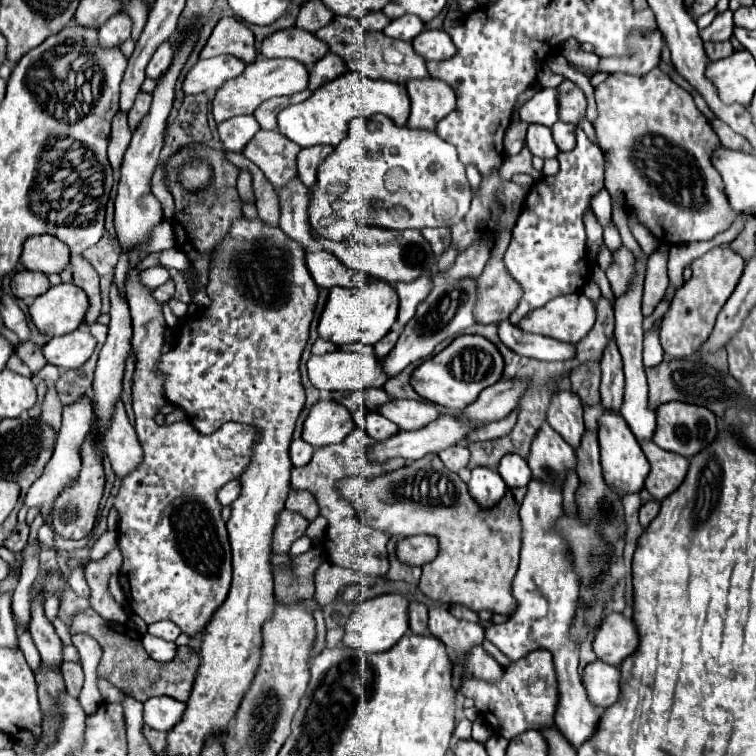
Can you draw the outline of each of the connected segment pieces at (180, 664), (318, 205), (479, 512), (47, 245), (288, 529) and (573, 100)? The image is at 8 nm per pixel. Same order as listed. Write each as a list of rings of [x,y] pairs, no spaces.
[[[88,608],[82,614],[76,614],[72,618],[72,628],[70,634],[84,632],[90,634],[104,650],[104,656],[98,666],[98,676],[120,688],[124,694],[134,696],[136,700],[144,702],[152,696],[172,696],[180,702],[186,702],[190,696],[190,688],[194,684],[196,670],[200,666],[198,654],[190,646],[178,646],[178,652],[174,660],[166,664],[158,664],[156,660],[150,660],[150,656],[144,652],[140,644],[140,632],[134,628],[126,628],[126,624],[118,622],[108,622],[102,616],[98,616],[92,608]]]
[[[374,114],[370,118],[350,120],[346,140],[342,140],[318,168],[318,184],[310,196],[308,220],[316,234],[340,242],[350,238],[364,224],[392,230],[422,230],[428,226],[450,228],[466,216],[470,200],[472,188],[458,160],[458,152],[450,142],[442,140],[434,130],[396,126],[388,116]]]
[[[426,454],[378,480],[344,478],[336,488],[344,498],[352,500],[360,520],[372,528],[398,536],[432,534],[438,538],[440,552],[432,562],[422,566],[418,584],[430,600],[444,604],[460,602],[476,612],[484,608],[496,614],[514,612],[510,588],[520,564],[522,528],[518,510],[526,496],[526,486],[508,488],[496,506],[480,508],[460,476],[444,468],[436,454]]]
[[[50,234],[32,236],[24,242],[20,260],[28,270],[36,270],[44,274],[52,274],[52,272],[60,274],[64,268],[70,266],[70,248],[62,240]]]
[[[282,510],[280,518],[278,518],[278,526],[274,530],[274,542],[272,542],[274,552],[276,554],[288,554],[292,542],[298,540],[300,536],[304,536],[306,528],[308,528],[308,522],[302,514]]]
[[[574,82],[558,86],[558,116],[562,122],[578,122],[586,112],[584,92]]]

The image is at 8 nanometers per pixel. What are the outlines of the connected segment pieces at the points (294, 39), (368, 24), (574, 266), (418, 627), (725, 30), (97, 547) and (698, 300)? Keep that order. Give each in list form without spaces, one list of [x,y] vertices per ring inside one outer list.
[[[296,26],[278,30],[262,42],[264,58],[294,58],[306,66],[316,64],[326,52],[328,46],[322,40]]]
[[[370,12],[370,14],[362,20],[362,26],[364,26],[366,30],[382,30],[388,22],[390,22],[390,18],[384,16],[384,12]]]
[[[576,128],[576,138],[574,150],[558,156],[560,172],[556,176],[544,176],[530,188],[522,208],[524,212],[514,226],[512,242],[504,254],[508,274],[524,292],[518,308],[510,314],[512,324],[518,324],[528,312],[556,296],[582,292],[590,280],[584,214],[590,210],[592,198],[604,188],[604,156],[582,128]]]
[[[410,602],[408,612],[410,612],[408,620],[410,620],[412,634],[426,636],[428,634],[428,610],[426,610],[426,606],[420,602]]]
[[[726,10],[724,14],[718,14],[708,28],[700,30],[700,38],[704,42],[722,42],[722,40],[730,40],[732,38],[732,30],[734,30],[732,12]]]
[[[104,532],[104,534],[96,540],[96,544],[92,546],[90,560],[104,558],[104,556],[110,554],[114,548],[118,548],[118,532]]]
[[[712,248],[702,258],[696,258],[692,262],[692,272],[694,272],[692,278],[680,290],[676,290],[670,310],[664,314],[662,320],[660,342],[670,358],[684,360],[692,356],[706,342],[706,338],[714,328],[714,320],[718,312],[734,292],[742,270],[744,270],[744,260],[732,250],[724,250],[724,248]]]

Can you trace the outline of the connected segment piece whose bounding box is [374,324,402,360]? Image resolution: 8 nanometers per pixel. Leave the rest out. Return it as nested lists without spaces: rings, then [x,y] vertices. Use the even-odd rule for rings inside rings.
[[[394,324],[392,326],[392,330],[380,340],[380,342],[376,342],[374,344],[374,354],[376,354],[376,358],[384,358],[392,348],[394,348],[394,344],[396,344],[396,340],[398,340],[398,336],[400,336],[400,332],[402,332],[402,326],[398,326],[398,324]]]

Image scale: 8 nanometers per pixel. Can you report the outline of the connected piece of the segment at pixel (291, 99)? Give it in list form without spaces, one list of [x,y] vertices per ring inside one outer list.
[[[302,90],[294,96],[286,96],[286,98],[272,98],[272,100],[266,100],[258,106],[258,110],[254,110],[254,116],[258,120],[258,124],[264,128],[264,130],[276,130],[276,116],[280,110],[284,110],[286,106],[290,104],[298,104],[298,102],[304,102],[306,98],[310,98],[312,92],[310,90]]]

